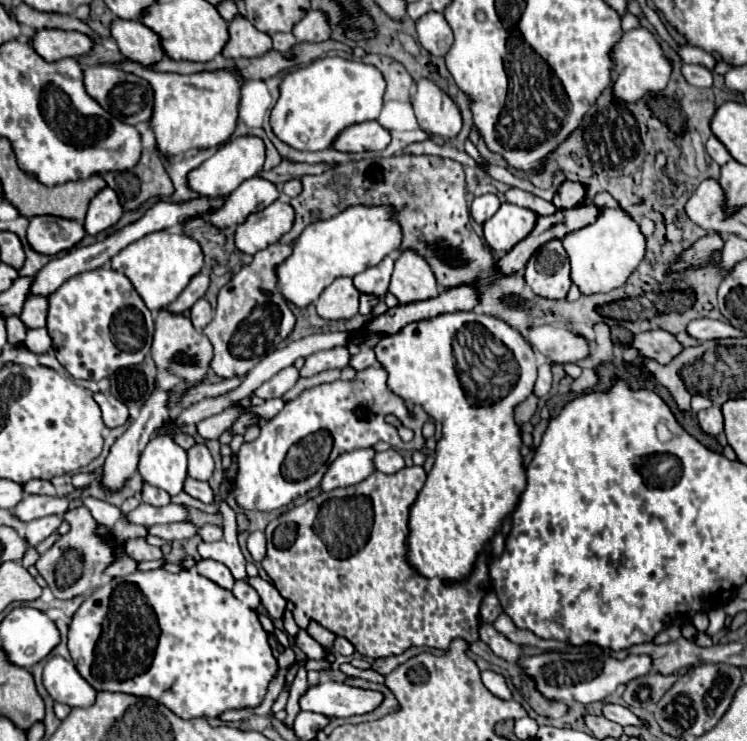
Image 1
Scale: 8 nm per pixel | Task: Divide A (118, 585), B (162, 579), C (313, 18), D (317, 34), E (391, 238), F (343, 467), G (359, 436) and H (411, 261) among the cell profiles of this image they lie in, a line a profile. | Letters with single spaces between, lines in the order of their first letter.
A B
C D
E
F
G
H

